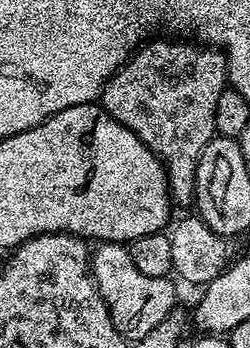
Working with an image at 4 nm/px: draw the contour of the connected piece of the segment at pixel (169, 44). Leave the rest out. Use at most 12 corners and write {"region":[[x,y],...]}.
{"region":[[141,44],[98,101],[196,195],[228,85],[221,50]]}

